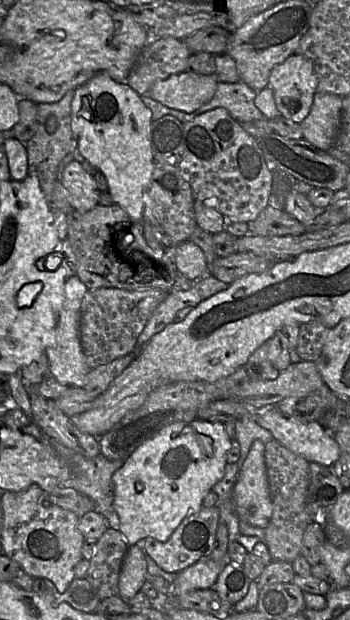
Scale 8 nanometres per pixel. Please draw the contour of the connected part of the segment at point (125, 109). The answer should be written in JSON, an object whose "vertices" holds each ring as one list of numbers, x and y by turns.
{"vertices":[[106,73,96,74,73,91,71,128,77,141,77,149,86,160,104,173,113,202,131,217,134,222,131,226,134,237,132,248,137,248,136,257,139,257,139,262,146,264,151,263,146,258,158,263,166,262,163,248,152,249,148,245,142,224,146,190,156,165,150,141,153,120,152,112,144,104,141,95,126,82,117,82]]}

